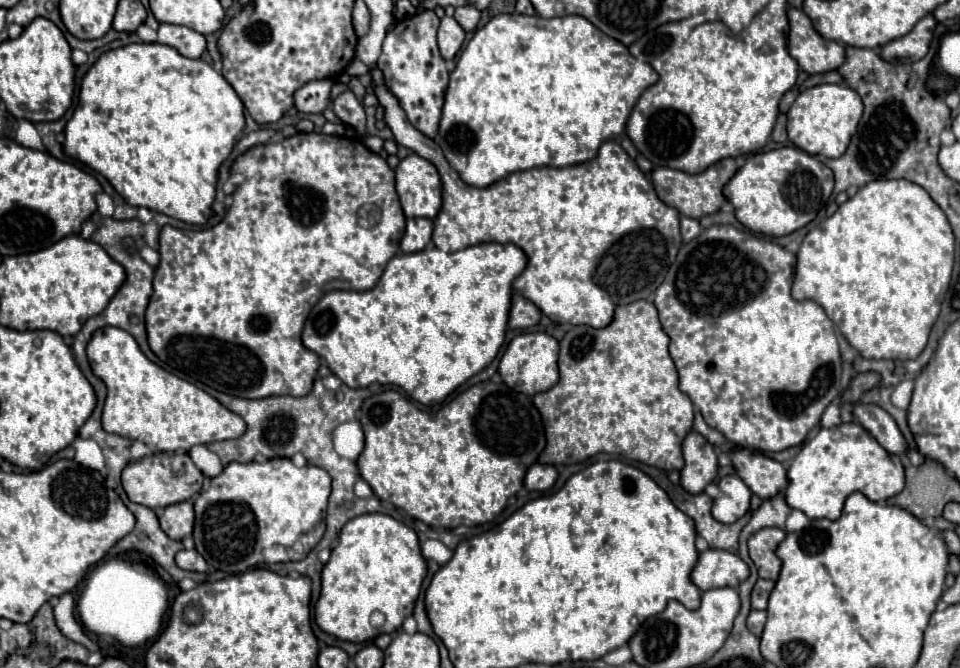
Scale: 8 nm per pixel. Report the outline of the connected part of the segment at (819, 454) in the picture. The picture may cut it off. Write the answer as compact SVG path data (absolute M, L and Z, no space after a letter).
M852 422L852 424L842 424L842 430L820 428L818 434L802 446L802 450L796 454L788 470L788 486L786 486L784 496L786 496L786 502L790 502L790 508L802 510L810 520L816 520L816 518L838 520L844 500L852 492L862 492L872 502L886 502L888 498L902 492L902 488L904 488L904 468L902 468L900 458L896 456L896 464L894 464L892 454L886 452L864 426L860 426L858 422Z

